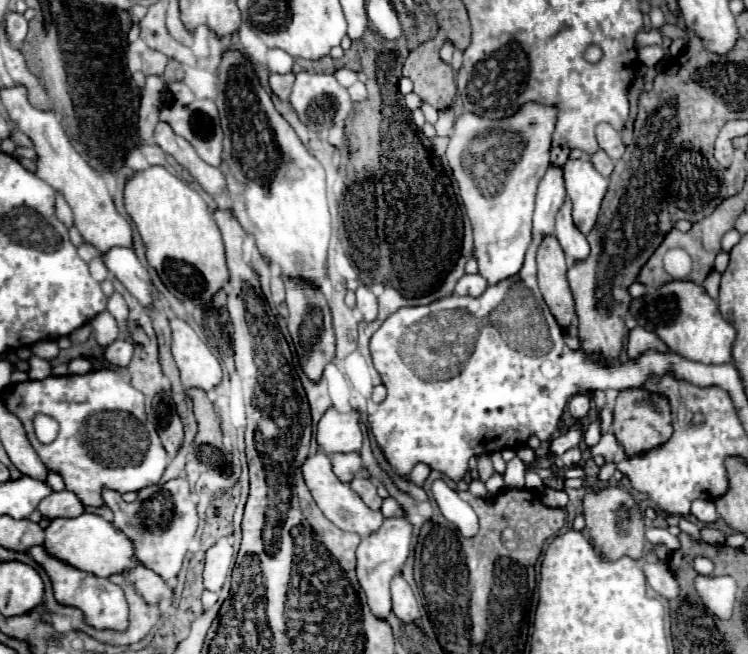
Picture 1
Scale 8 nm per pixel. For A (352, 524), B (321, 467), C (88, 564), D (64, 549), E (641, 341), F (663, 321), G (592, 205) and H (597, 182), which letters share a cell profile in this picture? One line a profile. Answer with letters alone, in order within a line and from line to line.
A B
C D
E
F
G H

